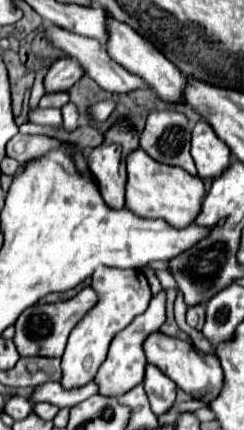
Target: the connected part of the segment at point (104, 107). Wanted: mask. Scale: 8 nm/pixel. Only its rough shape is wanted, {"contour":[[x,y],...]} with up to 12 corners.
{"contour":[[101,101],[89,109],[95,121],[105,121],[115,109],[113,101]]}

